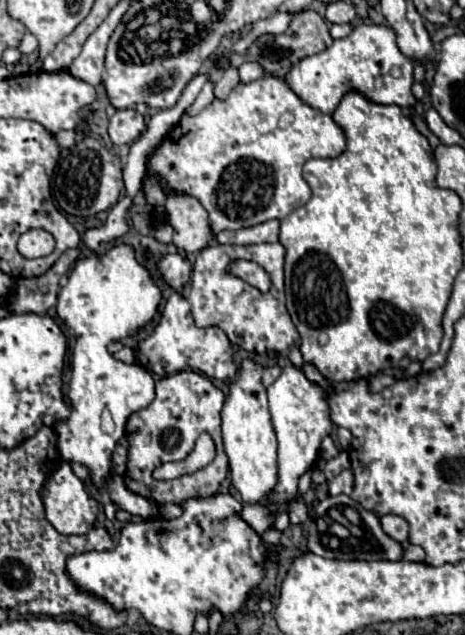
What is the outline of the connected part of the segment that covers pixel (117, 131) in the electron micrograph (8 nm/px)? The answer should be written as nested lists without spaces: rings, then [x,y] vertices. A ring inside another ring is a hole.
[[[116,110],[108,122],[108,136],[116,146],[122,146],[134,142],[144,128],[144,118],[136,114],[136,110]]]

